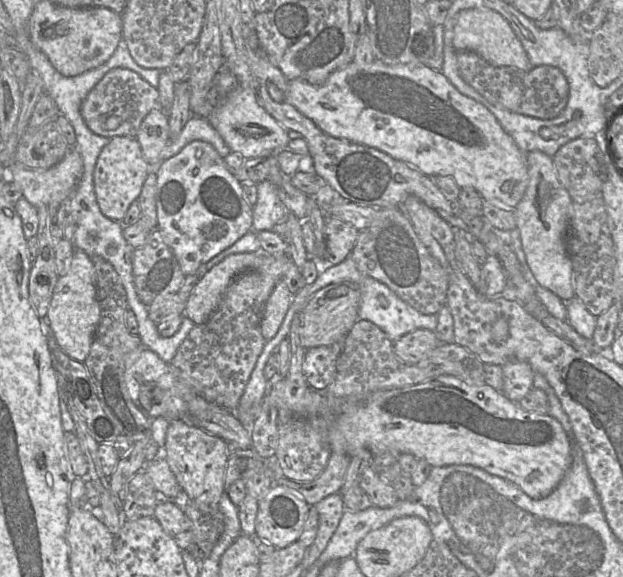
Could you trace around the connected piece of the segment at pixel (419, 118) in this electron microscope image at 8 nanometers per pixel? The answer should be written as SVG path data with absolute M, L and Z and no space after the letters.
M379 60L357 64L352 61L332 72L321 85L294 79L288 80L284 91L273 83L267 85L267 90L274 101L293 105L326 134L378 149L428 177L451 177L460 189L472 188L483 200L514 209L525 194L529 182L526 154L484 105L461 94L442 72L425 64L387 65Z

